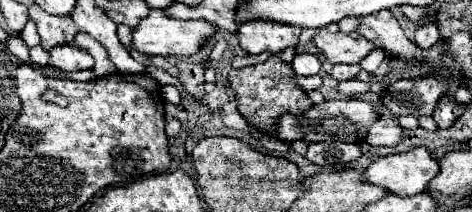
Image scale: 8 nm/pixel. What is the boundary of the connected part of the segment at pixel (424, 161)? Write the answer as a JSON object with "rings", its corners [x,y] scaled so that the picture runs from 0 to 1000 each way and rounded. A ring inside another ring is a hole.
{"rings":[[[883,689],[854,726],[824,726],[786,774],[769,840],[845,925],[900,906],[909,858],[930,821],[930,755],[900,689]]]}

